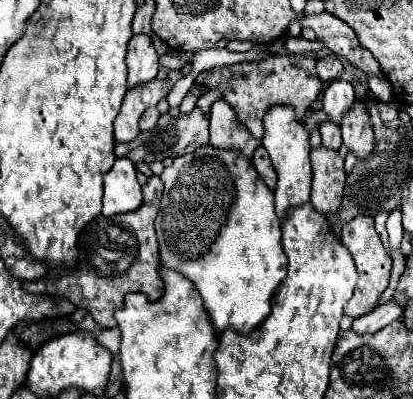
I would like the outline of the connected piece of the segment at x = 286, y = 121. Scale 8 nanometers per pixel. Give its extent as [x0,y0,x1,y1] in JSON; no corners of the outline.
[261,106,311,224]

